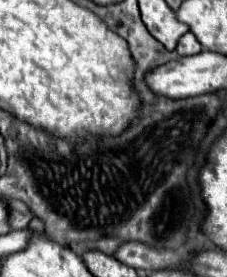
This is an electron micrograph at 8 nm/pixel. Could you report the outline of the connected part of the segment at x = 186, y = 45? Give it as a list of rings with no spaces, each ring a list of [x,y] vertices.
[[[188,31],[188,33],[184,33],[182,37],[180,37],[180,41],[178,41],[178,45],[176,45],[176,53],[178,55],[196,55],[196,53],[200,53],[202,51],[202,45],[198,43],[198,39]]]

